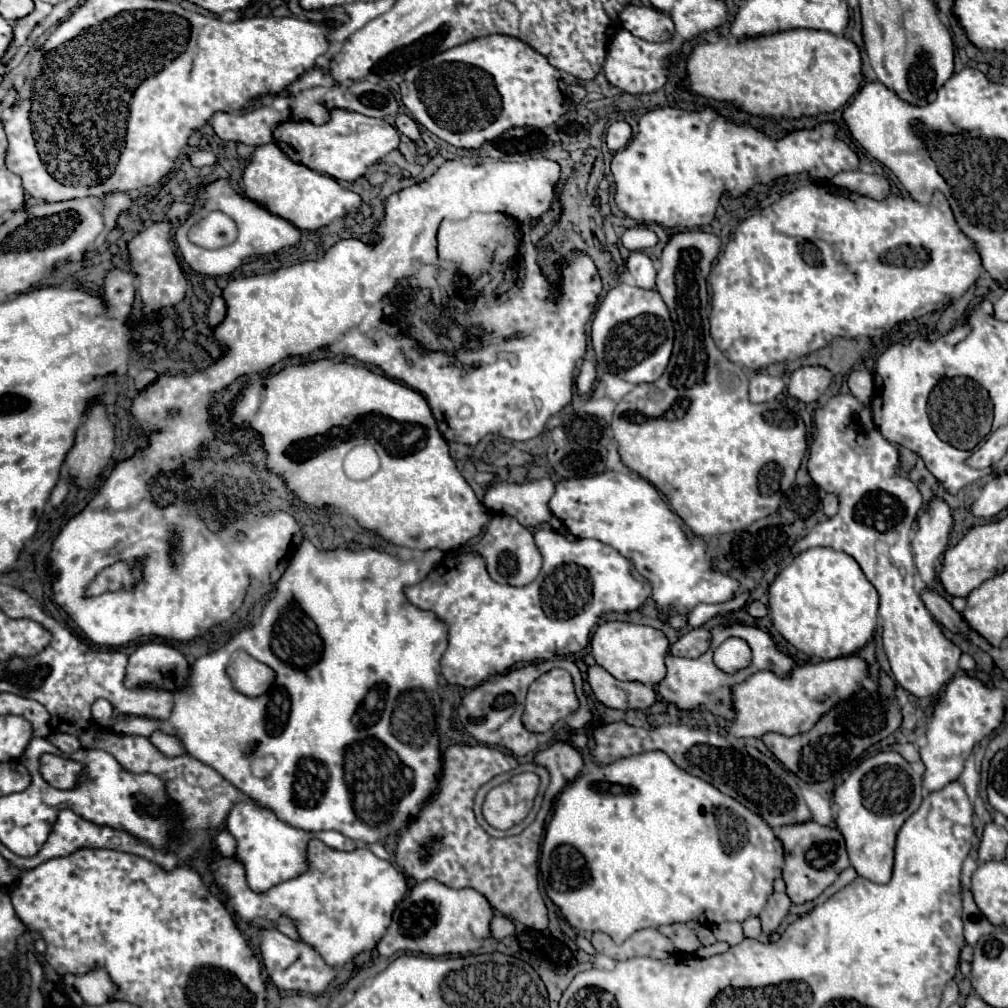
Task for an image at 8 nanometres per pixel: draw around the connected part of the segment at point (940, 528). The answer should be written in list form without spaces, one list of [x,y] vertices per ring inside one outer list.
[[[933,498],[929,510],[917,518],[917,532],[911,544],[915,566],[927,588],[935,584],[935,560],[947,548],[951,522],[951,510],[941,498]]]

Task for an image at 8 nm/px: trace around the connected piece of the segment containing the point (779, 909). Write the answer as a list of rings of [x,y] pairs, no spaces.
[[[775,892],[775,894],[769,896],[763,912],[759,914],[759,920],[761,920],[765,934],[775,934],[777,926],[781,924],[781,920],[789,912],[789,906],[791,906],[791,900],[785,892]]]

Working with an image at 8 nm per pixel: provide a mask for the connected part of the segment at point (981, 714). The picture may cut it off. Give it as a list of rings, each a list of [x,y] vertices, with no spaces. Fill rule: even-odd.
[[[955,676],[947,688],[935,712],[931,716],[931,730],[927,726],[927,746],[921,748],[921,760],[925,764],[923,786],[929,792],[941,790],[947,784],[959,780],[965,760],[973,752],[973,746],[995,732],[1005,716],[1005,692],[999,688],[987,688],[977,678]]]

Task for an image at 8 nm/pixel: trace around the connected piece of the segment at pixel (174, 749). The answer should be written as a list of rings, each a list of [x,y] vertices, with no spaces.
[[[153,732],[151,738],[153,746],[157,746],[165,756],[181,756],[185,750],[183,750],[183,744],[179,744],[179,740],[175,740],[175,736],[167,736],[163,732]]]

